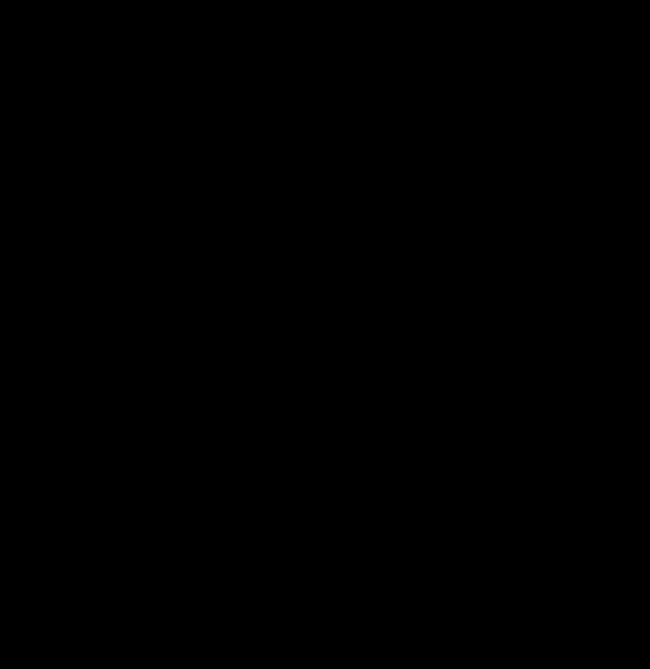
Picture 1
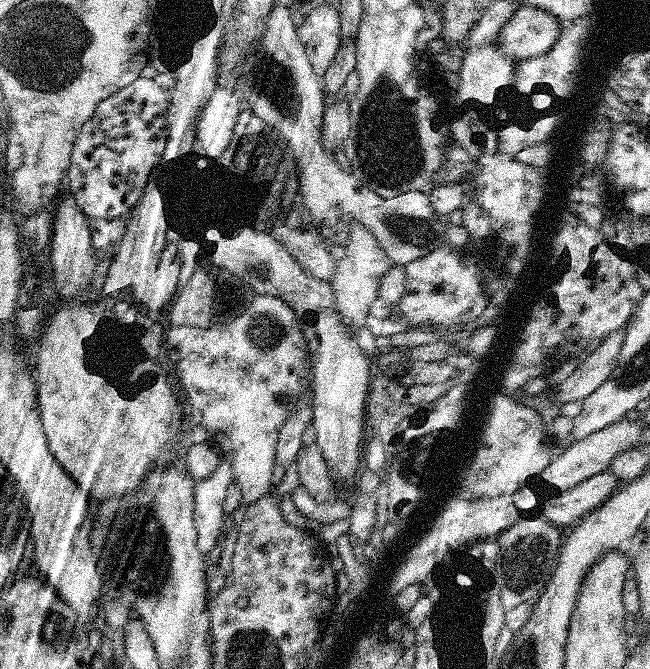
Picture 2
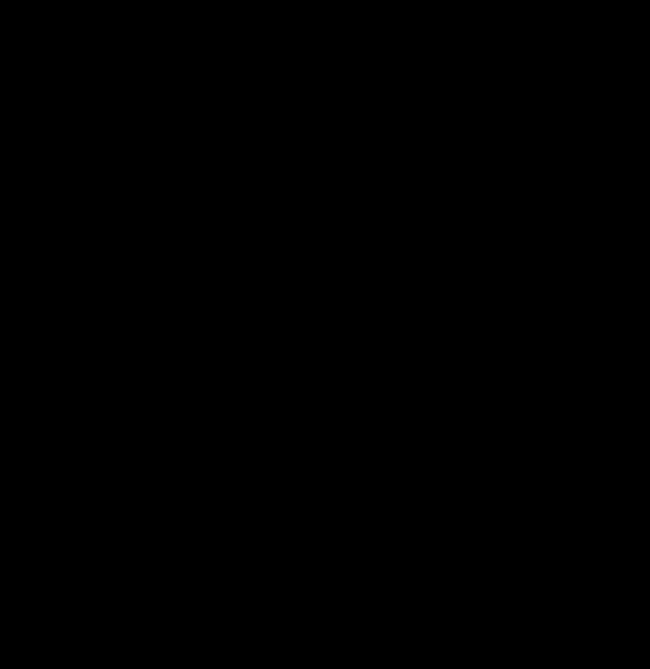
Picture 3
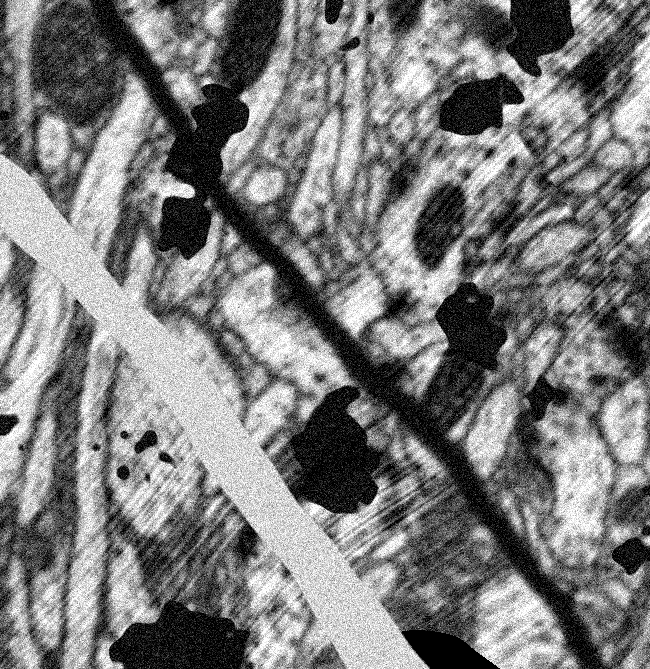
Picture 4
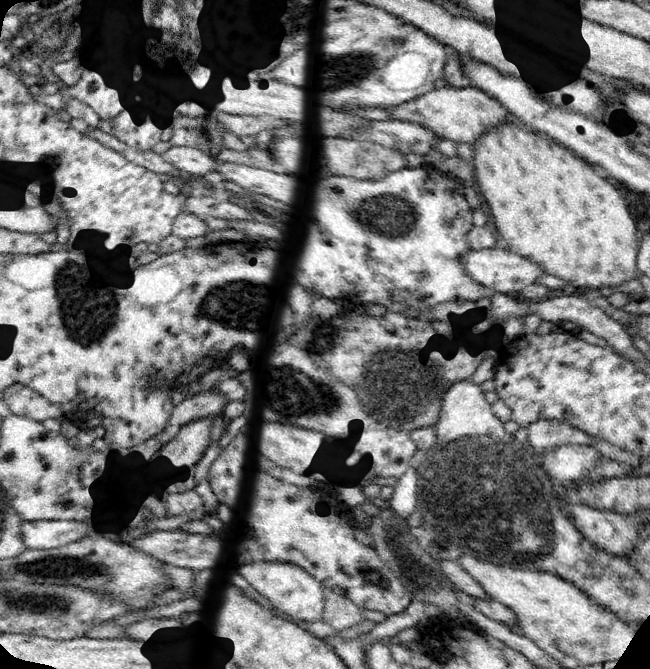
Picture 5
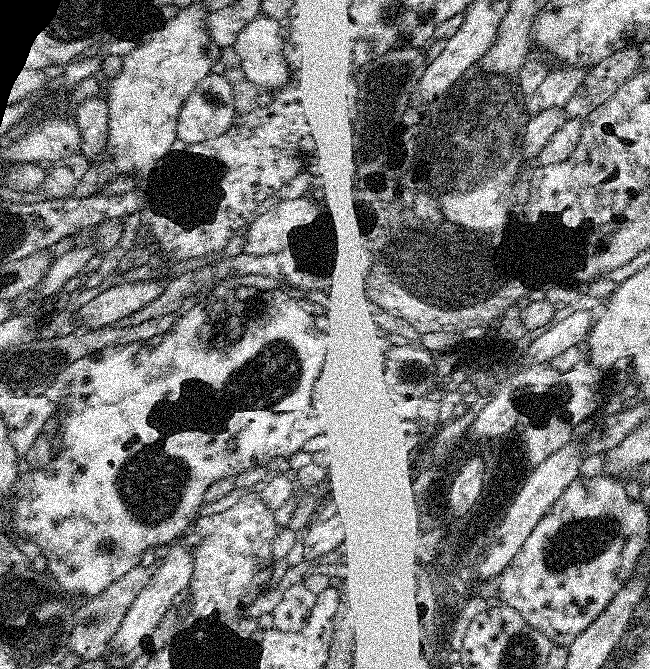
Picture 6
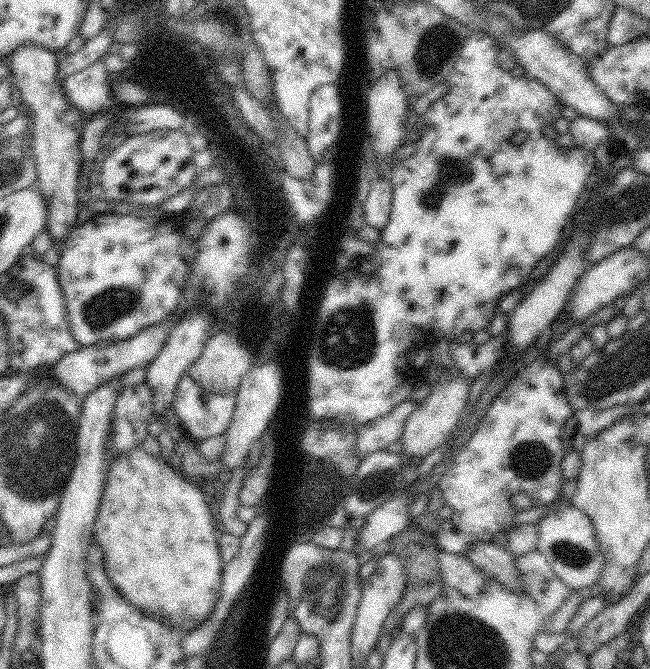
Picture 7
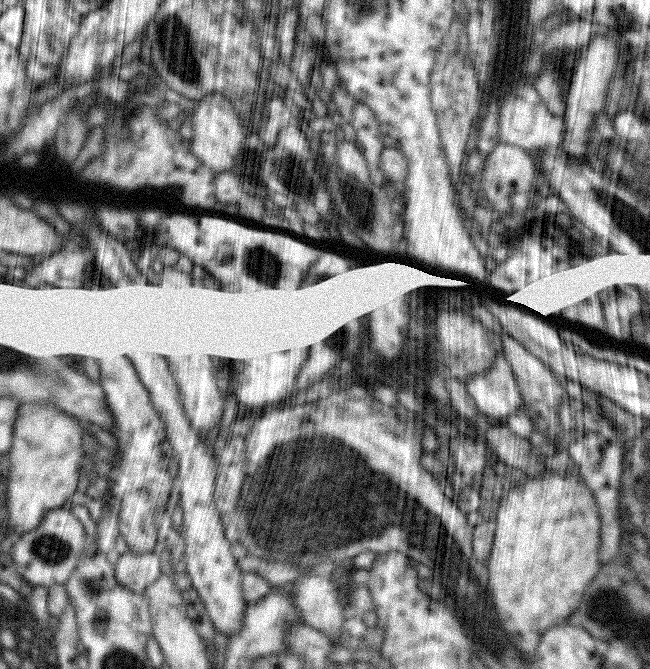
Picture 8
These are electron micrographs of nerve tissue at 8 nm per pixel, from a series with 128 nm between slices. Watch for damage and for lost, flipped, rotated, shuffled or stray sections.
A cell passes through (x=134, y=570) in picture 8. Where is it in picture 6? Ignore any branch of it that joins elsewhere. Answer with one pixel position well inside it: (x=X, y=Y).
(x=259, y=45)

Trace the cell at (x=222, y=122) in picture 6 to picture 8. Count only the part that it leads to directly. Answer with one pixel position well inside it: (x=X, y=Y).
(x=47, y=554)

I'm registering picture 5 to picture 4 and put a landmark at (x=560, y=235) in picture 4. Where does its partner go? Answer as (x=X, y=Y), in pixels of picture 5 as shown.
(x=187, y=430)

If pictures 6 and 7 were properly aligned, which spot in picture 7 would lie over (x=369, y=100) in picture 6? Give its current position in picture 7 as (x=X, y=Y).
(x=440, y=564)

